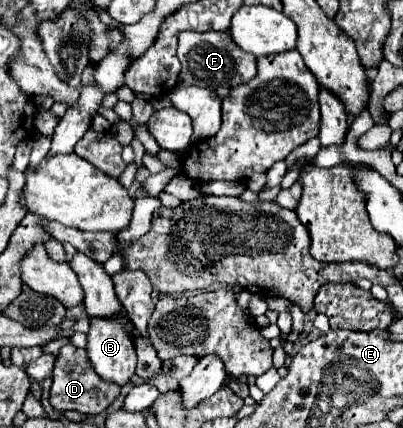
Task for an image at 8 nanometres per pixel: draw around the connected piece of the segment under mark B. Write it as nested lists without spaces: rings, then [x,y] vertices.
[[[125,310],[111,318],[91,318],[91,328],[87,332],[87,354],[89,354],[89,360],[95,368],[95,372],[103,380],[111,380],[111,382],[117,382],[119,386],[123,386],[135,374],[137,352],[135,352],[133,332],[135,332],[133,322],[129,320]]]

